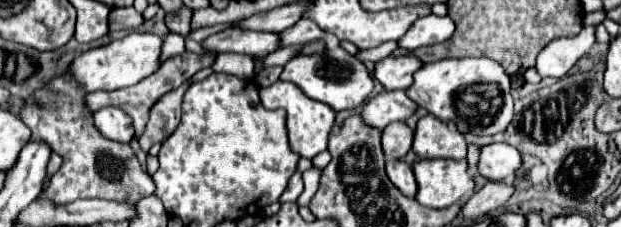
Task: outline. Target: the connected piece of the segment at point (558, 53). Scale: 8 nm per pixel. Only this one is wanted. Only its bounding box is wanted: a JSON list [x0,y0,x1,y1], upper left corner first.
[537,27,595,77]

